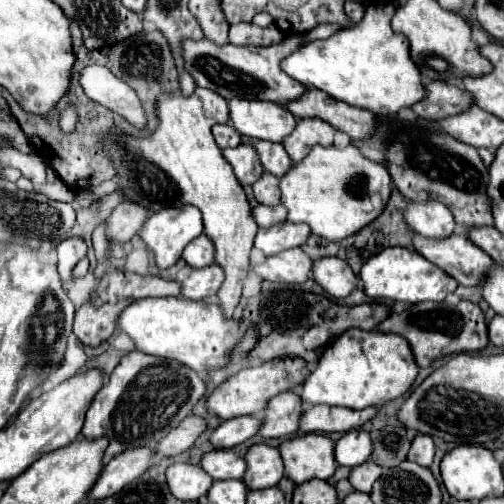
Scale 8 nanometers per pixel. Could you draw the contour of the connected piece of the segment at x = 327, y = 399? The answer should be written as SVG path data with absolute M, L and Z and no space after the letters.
M358 328L346 330L334 338L320 356L318 368L302 384L304 404L328 404L344 408L380 406L402 396L414 382L418 366L412 350L402 336L384 332L364 332Z

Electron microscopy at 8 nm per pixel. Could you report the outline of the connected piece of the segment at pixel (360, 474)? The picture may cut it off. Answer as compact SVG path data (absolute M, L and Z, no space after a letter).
M364 462L364 464L356 466L356 468L352 468L348 480L358 492L370 492L374 482L380 478L380 474L382 474L382 468L378 464Z

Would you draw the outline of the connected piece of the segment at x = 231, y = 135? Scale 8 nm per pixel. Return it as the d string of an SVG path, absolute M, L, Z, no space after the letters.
M216 124L212 128L212 134L216 138L216 144L220 150L224 148L234 148L238 146L242 140L240 140L240 134L236 134L236 130L230 126L230 124Z

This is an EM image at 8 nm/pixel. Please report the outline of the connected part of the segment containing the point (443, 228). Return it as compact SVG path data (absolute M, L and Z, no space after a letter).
M432 198L424 202L408 200L404 208L404 222L426 238L444 238L456 228L452 212L442 202L434 202Z

